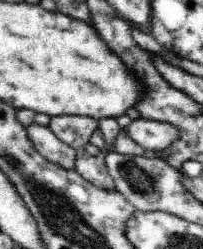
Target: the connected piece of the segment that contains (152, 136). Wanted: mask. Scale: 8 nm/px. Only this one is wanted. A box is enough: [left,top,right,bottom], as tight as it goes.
[126,119,179,154]

